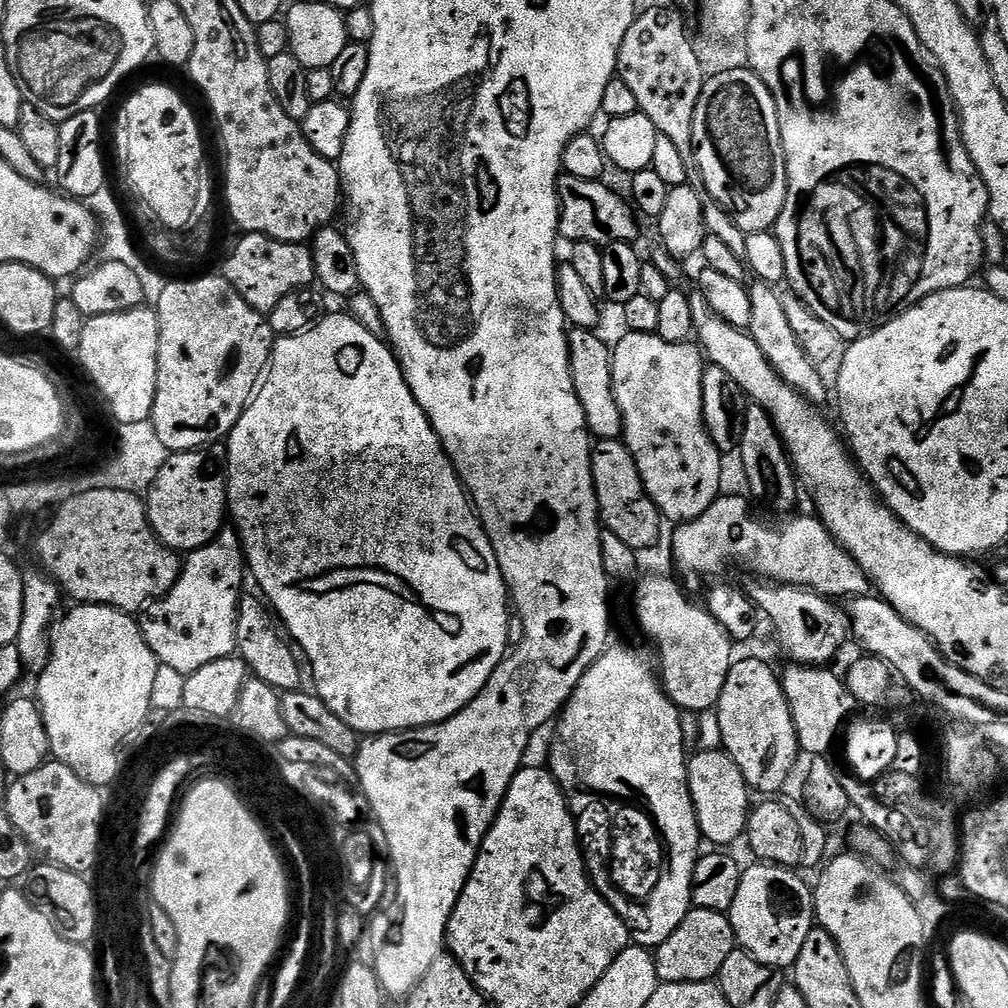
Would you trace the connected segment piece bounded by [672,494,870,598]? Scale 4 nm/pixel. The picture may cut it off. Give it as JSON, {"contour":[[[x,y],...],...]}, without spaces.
{"contour":[[[721,494],[716,497],[710,510],[706,510],[706,514],[696,517],[692,521],[681,523],[675,529],[677,532],[672,536],[672,556],[676,559],[677,566],[686,575],[716,576],[733,564],[736,568],[745,568],[746,571],[760,576],[756,578],[763,578],[765,581],[778,584],[793,584],[796,588],[809,588],[819,596],[855,598],[869,595],[870,585],[864,572],[854,562],[854,558],[849,552],[829,534],[819,518],[809,514],[809,516],[802,517],[801,520],[788,520],[777,530],[776,536],[767,536],[760,529],[759,522],[752,520],[752,512],[748,509],[750,500],[747,495],[744,496]]]}

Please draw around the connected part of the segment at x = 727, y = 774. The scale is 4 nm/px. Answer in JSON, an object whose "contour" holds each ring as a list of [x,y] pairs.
{"contour":[[[697,751],[697,756],[687,761],[688,785],[698,818],[700,835],[712,846],[728,846],[745,835],[748,826],[750,789],[742,770],[728,757],[727,752]]]}

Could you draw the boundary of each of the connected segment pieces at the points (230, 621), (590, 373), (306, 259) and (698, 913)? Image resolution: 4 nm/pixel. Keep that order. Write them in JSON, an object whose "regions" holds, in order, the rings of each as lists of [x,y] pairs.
{"regions":[[[[221,531],[215,540],[211,540],[197,552],[187,553],[176,585],[166,595],[152,601],[138,616],[140,629],[150,650],[156,655],[157,665],[164,667],[165,664],[170,671],[177,672],[177,677],[183,678],[194,670],[202,670],[202,666],[210,662],[227,660],[236,652],[236,619],[242,599],[240,591],[244,588],[244,576],[246,580],[244,549],[241,548],[240,537],[235,531]]],[[[572,328],[568,337],[568,354],[570,370],[574,378],[574,390],[582,402],[582,410],[586,414],[588,431],[597,441],[618,440],[624,434],[622,410],[618,410],[618,402],[614,398],[612,385],[612,348],[604,345],[596,337],[595,331],[587,328]]],[[[244,234],[239,237],[241,240],[237,242],[236,249],[228,256],[228,261],[224,264],[222,275],[227,280],[229,286],[238,293],[242,299],[255,311],[261,314],[267,314],[274,310],[274,306],[278,306],[278,302],[282,302],[282,298],[286,298],[286,294],[298,292],[309,287],[308,283],[316,280],[316,271],[312,265],[311,247],[304,244],[287,244],[286,242],[278,242],[272,240],[269,236],[253,236]]],[[[693,907],[686,914],[682,926],[678,926],[678,930],[674,930],[674,934],[670,934],[670,938],[655,949],[656,973],[665,984],[712,982],[719,977],[722,962],[726,962],[726,958],[730,958],[737,948],[736,935],[725,913]]]]}

